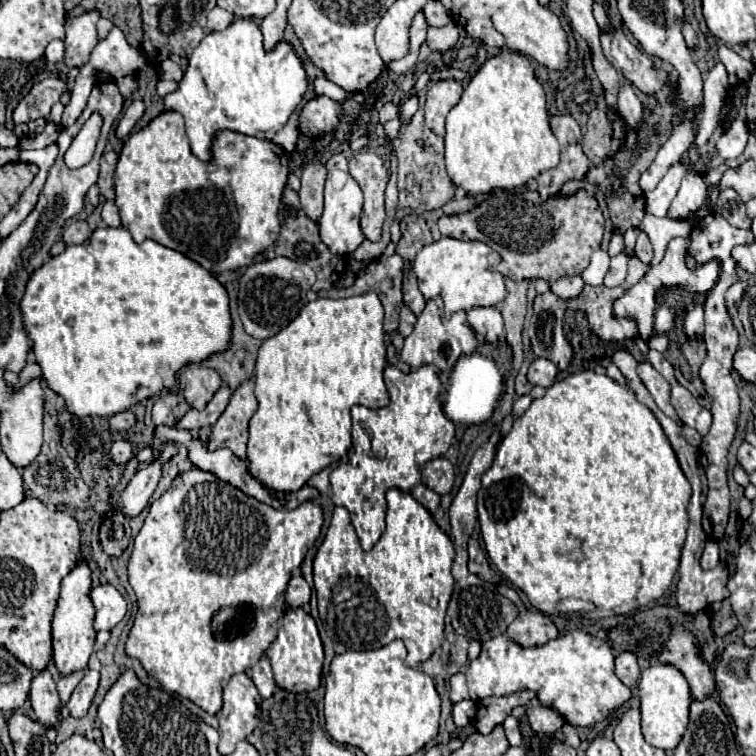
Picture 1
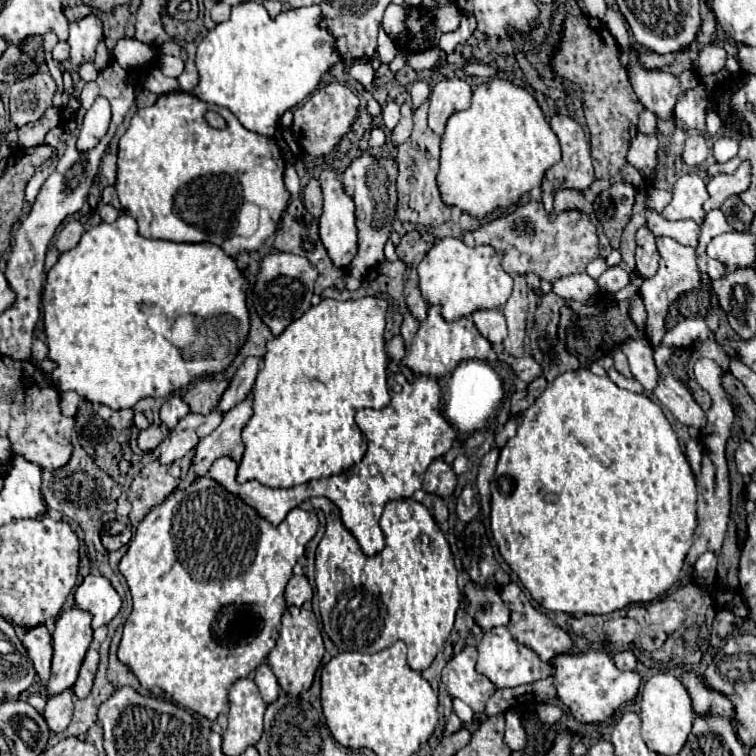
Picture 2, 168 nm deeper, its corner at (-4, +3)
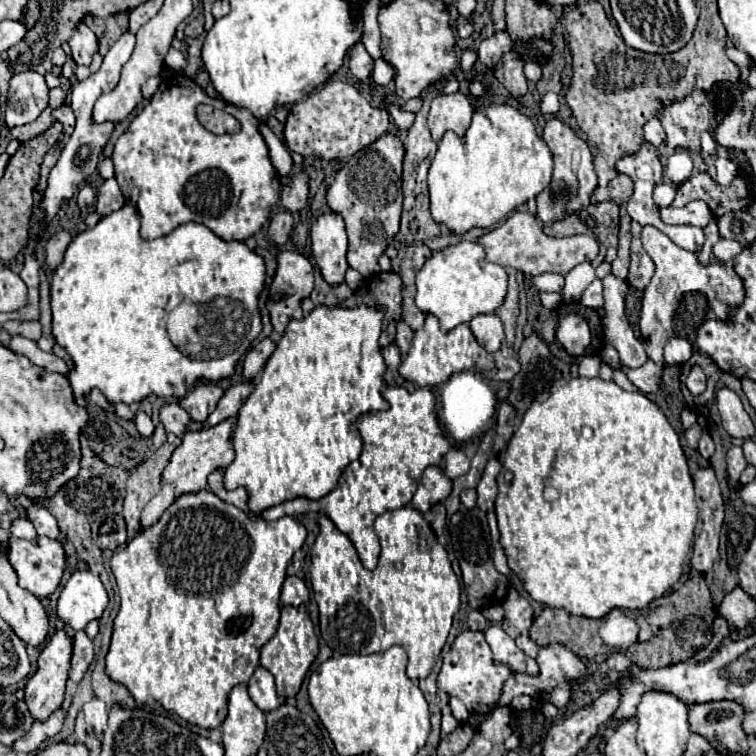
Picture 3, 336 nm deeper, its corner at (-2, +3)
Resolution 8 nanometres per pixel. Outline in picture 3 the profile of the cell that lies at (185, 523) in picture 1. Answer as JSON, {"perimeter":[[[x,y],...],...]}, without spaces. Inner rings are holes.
{"perimeter":[[[202,488],[192,494],[182,494],[176,498],[176,502],[160,516],[160,520],[148,528],[142,528],[128,544],[124,550],[116,552],[110,560],[112,574],[116,576],[118,592],[120,592],[120,612],[114,620],[114,632],[112,632],[112,642],[110,650],[106,656],[106,674],[114,680],[124,684],[130,694],[136,698],[136,702],[146,704],[150,698],[156,700],[164,710],[178,714],[190,724],[202,726],[202,728],[218,728],[224,718],[226,718],[226,708],[228,708],[228,694],[236,684],[246,684],[250,676],[254,674],[256,666],[260,664],[260,648],[276,634],[278,628],[278,618],[280,618],[280,588],[286,578],[286,568],[296,552],[296,548],[302,548],[306,540],[306,528],[304,524],[294,518],[294,516],[284,516],[278,522],[266,522],[260,516],[246,514],[238,510],[232,504],[222,502],[212,490]]]}

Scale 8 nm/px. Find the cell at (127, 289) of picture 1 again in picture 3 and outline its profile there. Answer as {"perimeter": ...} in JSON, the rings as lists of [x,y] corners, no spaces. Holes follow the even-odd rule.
{"perimeter":[[[130,204],[122,206],[110,216],[104,216],[94,228],[80,232],[70,242],[64,254],[64,262],[52,274],[52,282],[50,282],[52,336],[74,362],[68,380],[75,398],[86,396],[94,388],[98,388],[112,404],[140,402],[150,394],[166,396],[166,398],[168,396],[182,398],[198,380],[218,382],[222,378],[232,376],[238,360],[248,352],[250,344],[262,331],[263,324],[258,312],[258,294],[262,292],[264,278],[266,278],[264,260],[252,250],[248,250],[244,242],[224,242],[222,238],[212,234],[206,226],[196,222],[182,224],[176,230],[172,230],[168,236],[150,242],[140,238],[138,228],[140,228],[140,216],[136,208]],[[170,300],[172,300],[172,308],[176,308],[182,302],[194,302],[204,314],[204,350],[200,350],[202,360],[196,360],[200,354],[184,356],[168,340],[164,316],[170,312]],[[246,332],[250,334],[248,340],[250,344],[244,344]],[[236,344],[244,344],[244,346],[236,346]],[[220,346],[236,346],[238,348],[236,358],[212,360],[218,356]]]}

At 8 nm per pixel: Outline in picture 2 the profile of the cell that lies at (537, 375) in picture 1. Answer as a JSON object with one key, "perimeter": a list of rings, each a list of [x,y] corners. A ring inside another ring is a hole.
{"perimeter":[[[430,306],[428,308],[428,318],[420,324],[420,330],[416,332],[416,336],[412,340],[412,346],[410,346],[408,354],[404,356],[402,364],[408,366],[414,374],[442,378],[442,376],[450,374],[462,360],[470,360],[470,358],[488,360],[488,362],[494,362],[494,360],[504,362],[504,364],[510,366],[510,370],[522,382],[530,382],[532,378],[536,378],[536,374],[540,374],[540,364],[532,356],[514,358],[508,352],[496,352],[492,348],[492,344],[476,330],[476,326],[470,318],[460,318],[456,322],[446,322],[440,314],[440,306]]]}

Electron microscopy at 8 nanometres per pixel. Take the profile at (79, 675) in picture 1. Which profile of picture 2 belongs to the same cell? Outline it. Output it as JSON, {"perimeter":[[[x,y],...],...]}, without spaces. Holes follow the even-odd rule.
{"perimeter":[[[64,690],[56,698],[48,698],[42,716],[48,724],[50,734],[64,732],[72,720],[72,690]]]}

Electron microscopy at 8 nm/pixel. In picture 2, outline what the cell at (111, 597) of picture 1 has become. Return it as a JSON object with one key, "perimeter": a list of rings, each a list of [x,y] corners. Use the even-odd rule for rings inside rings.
{"perimeter":[[[88,574],[74,594],[76,608],[92,614],[92,628],[108,624],[120,610],[122,600],[102,574]]]}

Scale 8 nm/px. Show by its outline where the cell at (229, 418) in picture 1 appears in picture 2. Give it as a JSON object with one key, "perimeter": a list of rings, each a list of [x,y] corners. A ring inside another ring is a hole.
{"perimeter":[[[248,396],[244,402],[226,412],[222,424],[212,434],[208,434],[196,444],[196,454],[190,462],[190,468],[194,470],[196,476],[204,476],[210,470],[212,462],[222,456],[228,456],[234,462],[242,460],[244,444],[240,432],[250,420],[250,416],[252,416],[252,398]]]}

